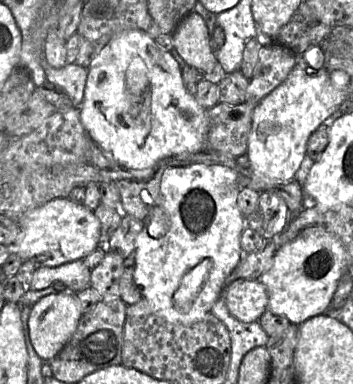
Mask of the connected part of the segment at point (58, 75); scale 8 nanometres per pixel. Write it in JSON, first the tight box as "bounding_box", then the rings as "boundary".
{"bounding_box":[42,56,89,106],"boundary":[[[42,56],[47,82],[62,90],[75,106],[81,106],[84,100],[89,68],[76,63],[67,63],[62,68],[53,68]]]}

